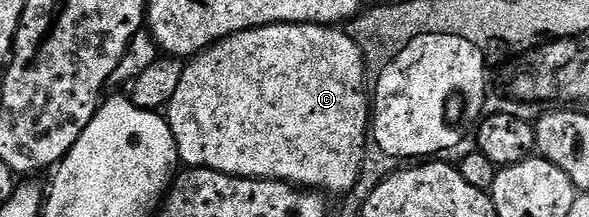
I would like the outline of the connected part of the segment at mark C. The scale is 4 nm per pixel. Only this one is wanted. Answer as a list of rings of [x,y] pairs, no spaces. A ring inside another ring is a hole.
[[[264,25],[258,29],[245,29],[242,33],[233,33],[196,54],[186,64],[183,80],[179,83],[173,98],[169,100],[167,120],[175,135],[177,156],[182,166],[194,169],[214,169],[220,173],[230,173],[233,177],[284,181],[294,187],[304,187],[309,191],[344,195],[349,192],[360,175],[365,137],[369,131],[369,111],[365,60],[359,47],[344,28],[327,25]]]

